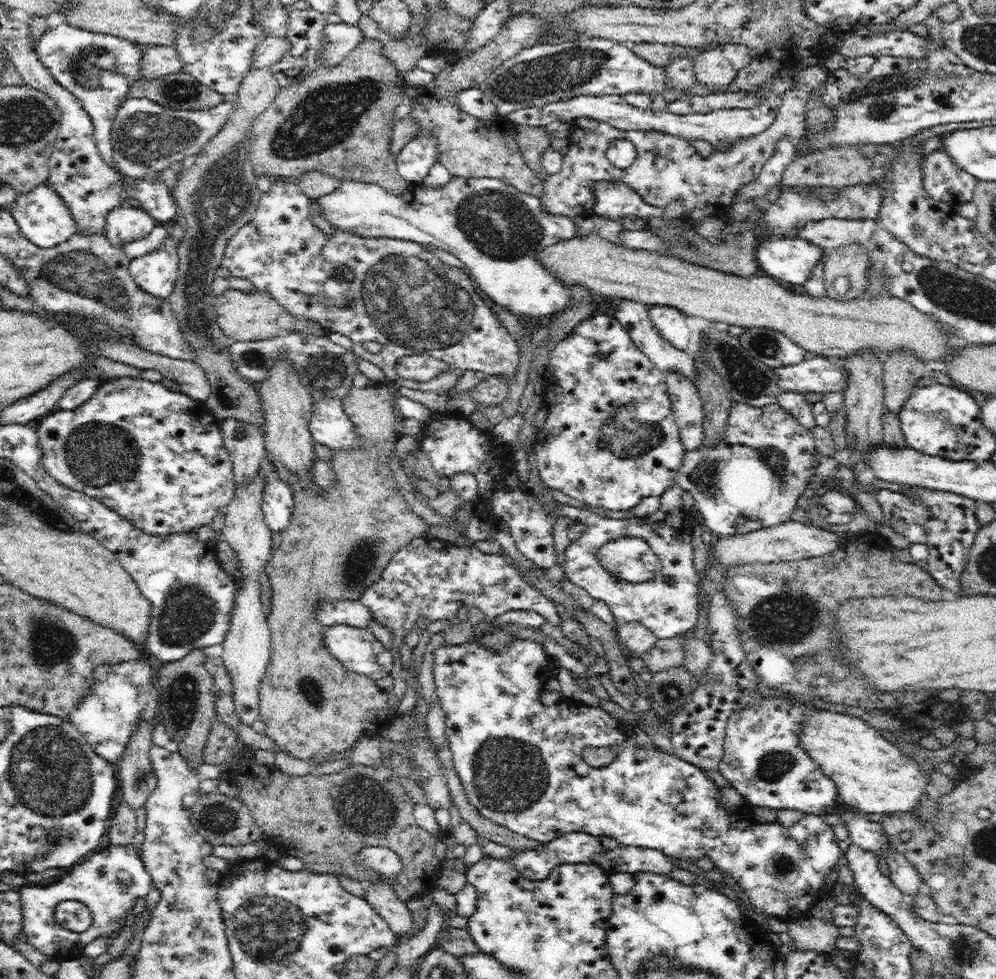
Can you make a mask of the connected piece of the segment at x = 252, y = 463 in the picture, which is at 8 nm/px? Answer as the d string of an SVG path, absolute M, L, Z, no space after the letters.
M224 418L220 425L225 448L233 462L235 484L252 482L266 456L263 434L256 425L235 418Z

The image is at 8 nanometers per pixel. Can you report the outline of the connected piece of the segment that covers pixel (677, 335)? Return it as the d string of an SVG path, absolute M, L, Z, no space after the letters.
M658 304L649 305L648 317L664 340L678 350L688 351L690 330L686 324L687 317L680 310Z

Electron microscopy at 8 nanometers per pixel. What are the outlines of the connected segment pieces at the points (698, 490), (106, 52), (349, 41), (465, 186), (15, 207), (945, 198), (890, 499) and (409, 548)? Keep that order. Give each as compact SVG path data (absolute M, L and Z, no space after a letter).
M777 402L763 407L748 406L744 403L733 403L730 409L730 414L726 426L725 438L722 438L716 446L700 446L700 449L686 451L683 456L682 464L680 465L675 482L678 483L686 492L691 492L695 499L695 508L702 514L706 526L715 536L719 534L748 534L752 530L760 530L770 526L788 522L790 515L798 507L796 500L802 496L802 492L808 486L808 479L817 472L817 466L820 464L824 456L818 452L815 446L815 441L812 435L812 430L804 428L790 413L787 413Z
M63 21L58 26L48 26L37 40L37 55L54 80L69 90L90 115L94 125L96 146L100 156L110 166L116 167L111 143L112 122L126 94L140 76L142 51L136 43L109 34L82 30Z
M345 22L326 23L323 28L325 47L321 54L323 67L338 66L353 48L356 48L363 39L362 31L358 26L350 26Z
M452 177L448 183L438 188L422 182L410 186L403 196L396 196L378 184L345 180L340 181L334 192L322 195L316 201L322 214L336 229L364 238L388 237L417 242L424 246L432 244L454 254L460 259L463 269L470 275L478 290L518 318L526 320L548 315L554 317L571 306L568 287L538 261L538 252L574 238L574 219L542 209L538 197L520 192L500 179Z
M47 183L37 186L30 192L20 193L14 204L8 207L8 211L16 219L16 223L20 227L20 235L38 247L52 248L77 233L76 221L72 219L70 210L62 201L62 197L56 191L52 191Z
M942 153L926 156L922 162L922 187L934 201L950 209L972 200L979 180L958 167L952 157Z
M880 489L875 494L886 522L911 543L927 544L925 520L929 510L904 492Z
M430 535L414 538L398 550L380 580L366 588L359 600L372 611L376 621L393 630L393 649L390 651L394 661L390 674L393 686L387 695L388 711L395 718L401 716L397 711L398 705L407 689L398 647L410 630L415 628L414 623L420 616L425 616L430 622L447 620L443 624L443 630L446 630L458 621L458 608L464 605L479 608L490 621L509 610L534 610L550 624L560 627L554 602L543 591L525 581L505 557L484 553L472 546L460 547Z

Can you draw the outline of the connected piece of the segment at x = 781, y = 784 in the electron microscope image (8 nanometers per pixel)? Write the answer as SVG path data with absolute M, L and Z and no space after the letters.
M762 697L754 706L743 708L728 719L724 756L718 770L730 787L742 794L747 805L773 811L797 809L807 815L834 812L839 804L836 784L812 762L798 741L802 724L814 710L796 700Z

